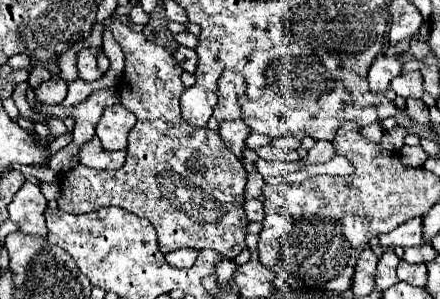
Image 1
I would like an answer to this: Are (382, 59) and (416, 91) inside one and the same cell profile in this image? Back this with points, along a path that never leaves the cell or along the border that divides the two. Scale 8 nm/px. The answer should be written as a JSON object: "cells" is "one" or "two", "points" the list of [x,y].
{"cells":"two","points":[[390,88],[391,82],[398,75],[401,75],[403,72]]}

